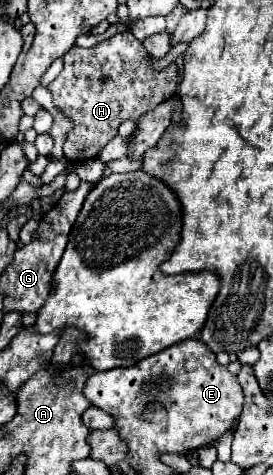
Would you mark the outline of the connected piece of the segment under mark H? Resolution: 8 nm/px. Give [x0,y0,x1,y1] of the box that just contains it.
[48,31,180,163]

